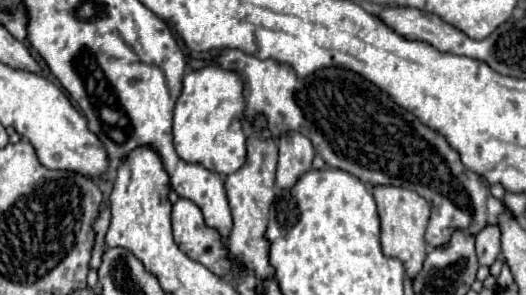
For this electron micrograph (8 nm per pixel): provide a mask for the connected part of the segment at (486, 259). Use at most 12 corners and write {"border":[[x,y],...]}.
{"border":[[486,226],[474,236],[480,266],[500,256],[500,228]]}

